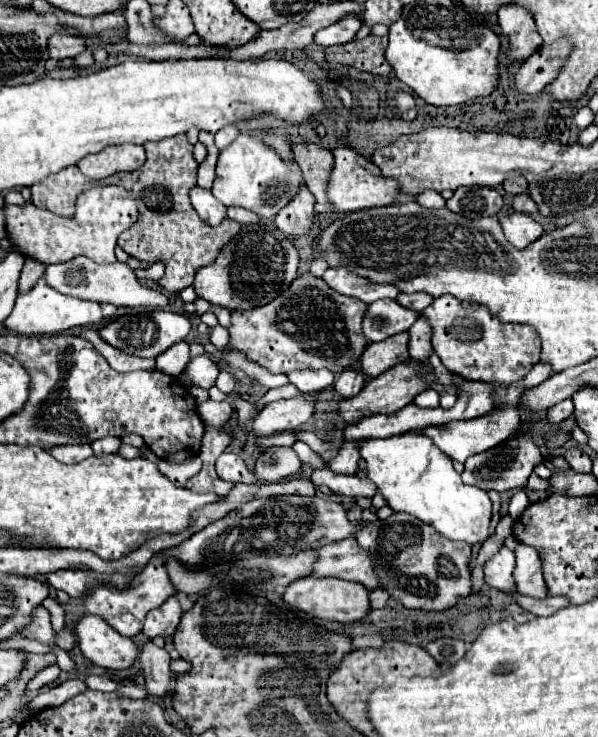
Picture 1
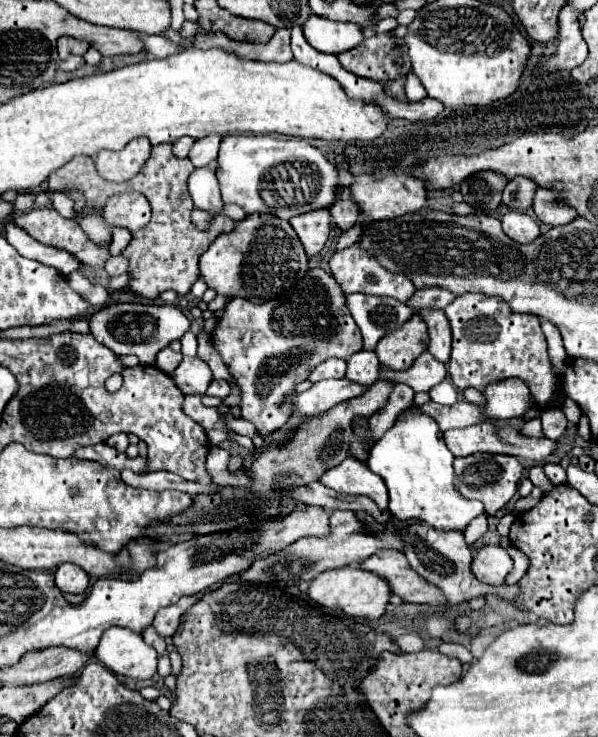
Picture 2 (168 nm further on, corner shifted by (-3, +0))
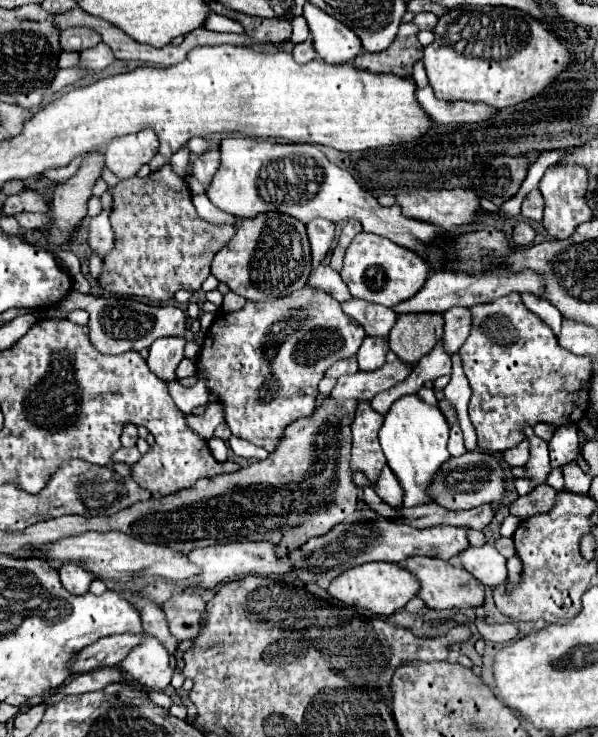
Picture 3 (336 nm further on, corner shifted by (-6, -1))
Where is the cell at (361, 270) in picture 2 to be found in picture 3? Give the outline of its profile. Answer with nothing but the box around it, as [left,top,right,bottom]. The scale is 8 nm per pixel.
[340,232,428,308]

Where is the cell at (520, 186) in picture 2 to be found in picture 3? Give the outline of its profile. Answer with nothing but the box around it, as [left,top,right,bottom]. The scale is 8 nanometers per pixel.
[522,190,544,220]

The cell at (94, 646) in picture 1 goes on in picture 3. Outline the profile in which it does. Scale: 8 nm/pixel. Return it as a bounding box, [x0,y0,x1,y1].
[118,636,174,690]

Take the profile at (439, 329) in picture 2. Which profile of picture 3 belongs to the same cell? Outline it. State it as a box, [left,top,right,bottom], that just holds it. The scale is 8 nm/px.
[442,308,470,354]

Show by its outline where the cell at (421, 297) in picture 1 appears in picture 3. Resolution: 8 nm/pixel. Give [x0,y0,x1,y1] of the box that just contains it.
[394,270,542,314]

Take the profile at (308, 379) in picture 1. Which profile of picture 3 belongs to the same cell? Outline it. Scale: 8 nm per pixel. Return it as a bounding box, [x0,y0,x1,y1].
[326,358,358,378]

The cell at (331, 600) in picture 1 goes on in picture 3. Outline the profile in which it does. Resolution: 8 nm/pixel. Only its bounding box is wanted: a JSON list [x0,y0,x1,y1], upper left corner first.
[328,562,418,616]

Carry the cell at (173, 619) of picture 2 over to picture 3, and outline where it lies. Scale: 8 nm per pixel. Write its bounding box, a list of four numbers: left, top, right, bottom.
[162,590,206,640]

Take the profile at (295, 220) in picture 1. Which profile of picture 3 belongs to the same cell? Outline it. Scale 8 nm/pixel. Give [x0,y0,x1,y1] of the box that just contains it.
[306,218,334,268]

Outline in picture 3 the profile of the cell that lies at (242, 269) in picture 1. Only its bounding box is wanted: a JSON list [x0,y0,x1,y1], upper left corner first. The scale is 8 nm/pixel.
[212,212,312,302]

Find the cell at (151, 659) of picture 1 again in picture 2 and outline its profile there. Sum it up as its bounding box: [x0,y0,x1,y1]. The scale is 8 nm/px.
[141,625,167,655]

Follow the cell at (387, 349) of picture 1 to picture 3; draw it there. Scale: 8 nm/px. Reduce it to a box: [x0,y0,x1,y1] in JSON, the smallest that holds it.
[390,314,442,364]

